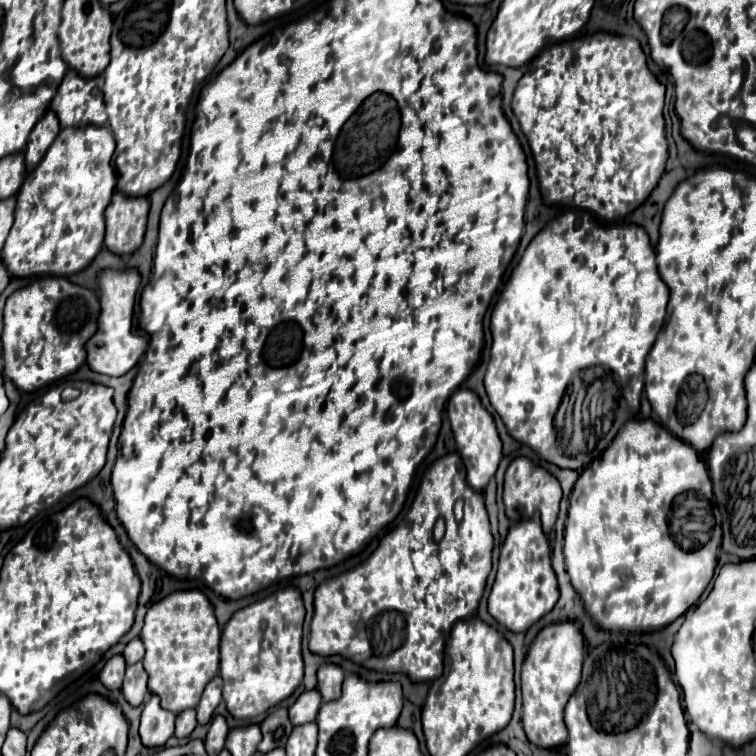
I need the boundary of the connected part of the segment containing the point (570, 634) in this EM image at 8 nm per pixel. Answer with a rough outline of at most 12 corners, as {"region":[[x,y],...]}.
{"region":[[572,621],[544,627],[522,665],[522,725],[566,743],[564,705],[585,649]]}

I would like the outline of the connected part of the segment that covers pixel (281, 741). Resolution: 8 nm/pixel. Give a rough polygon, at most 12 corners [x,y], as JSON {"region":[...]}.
{"region":[[280,707],[262,721],[260,753],[284,747],[292,733],[288,709]]}

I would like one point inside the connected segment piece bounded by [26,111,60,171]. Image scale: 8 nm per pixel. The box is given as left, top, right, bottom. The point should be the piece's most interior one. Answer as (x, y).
(45, 131)

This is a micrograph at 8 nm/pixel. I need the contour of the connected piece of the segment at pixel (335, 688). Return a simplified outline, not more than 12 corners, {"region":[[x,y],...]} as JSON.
{"region":[[326,663],[318,669],[322,701],[340,697],[344,671]]}

